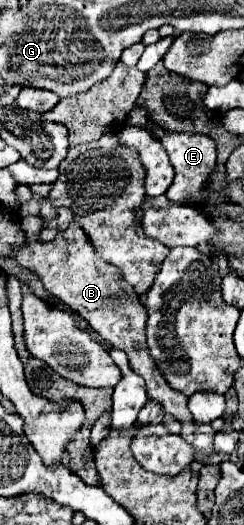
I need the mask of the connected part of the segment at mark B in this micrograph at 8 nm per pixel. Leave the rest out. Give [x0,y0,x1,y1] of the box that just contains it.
[16,184,226,465]

